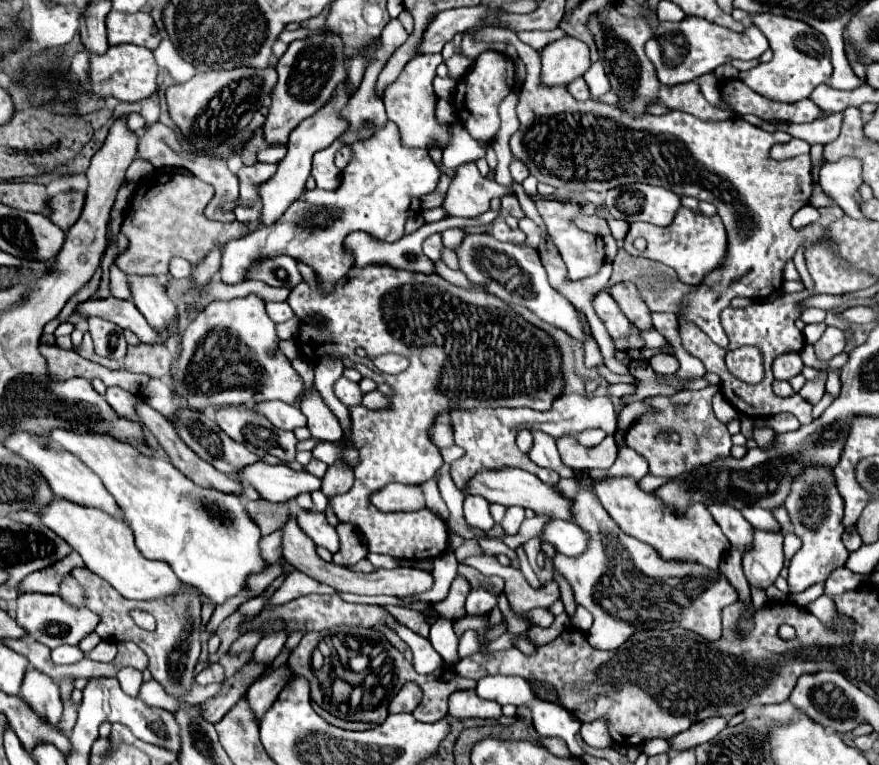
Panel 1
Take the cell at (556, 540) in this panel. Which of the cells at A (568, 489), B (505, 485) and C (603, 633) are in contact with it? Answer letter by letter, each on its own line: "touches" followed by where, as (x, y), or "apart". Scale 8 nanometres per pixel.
A: apart
B: touches (562, 518)
C: touches (585, 546)

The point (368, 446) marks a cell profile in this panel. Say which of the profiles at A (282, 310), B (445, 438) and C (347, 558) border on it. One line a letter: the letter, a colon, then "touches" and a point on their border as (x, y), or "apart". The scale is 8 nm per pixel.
A: touches (291, 308)
B: touches (429, 428)
C: touches (357, 535)

